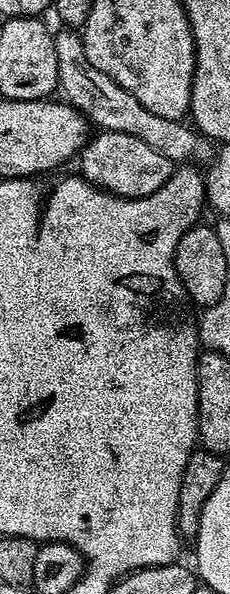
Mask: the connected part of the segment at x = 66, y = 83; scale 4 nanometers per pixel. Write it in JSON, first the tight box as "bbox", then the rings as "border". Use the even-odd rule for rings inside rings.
{"bbox":[53,31,214,162],"border":[[[58,31],[53,38],[55,58],[59,58],[57,87],[60,95],[65,95],[62,97],[78,112],[84,114],[90,125],[96,126],[102,132],[131,134],[131,138],[139,138],[139,142],[147,142],[151,150],[159,150],[159,154],[174,162],[197,162],[193,160],[212,158],[214,145],[206,137],[188,123],[171,118],[159,118],[159,114],[151,114],[151,110],[147,110],[147,106],[143,106],[139,98],[127,94],[127,90],[123,90],[123,86],[107,78],[103,70],[95,70],[95,66],[91,66],[91,61],[87,58],[87,50],[76,31],[61,31],[65,32]]]}

